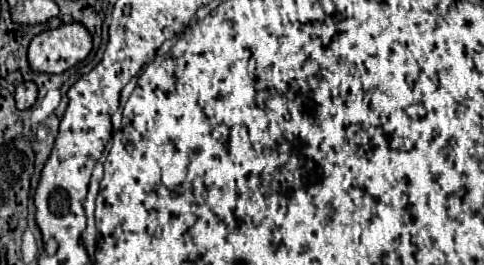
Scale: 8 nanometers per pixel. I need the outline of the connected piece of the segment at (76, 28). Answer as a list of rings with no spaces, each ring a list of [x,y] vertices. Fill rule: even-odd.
[[[81,23],[47,29],[31,39],[29,65],[37,73],[63,73],[91,51],[91,35]]]

